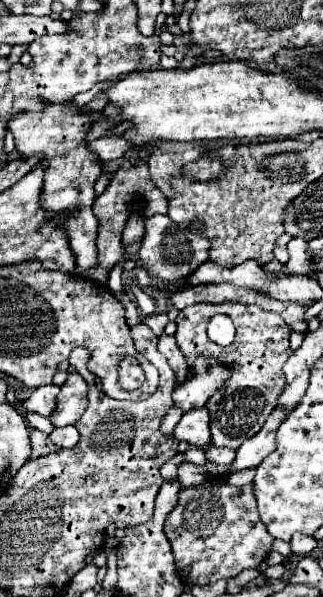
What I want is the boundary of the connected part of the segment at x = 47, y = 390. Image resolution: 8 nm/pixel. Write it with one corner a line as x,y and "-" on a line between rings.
41,385
29,395
27,401
19,403
19,411
33,411
43,417
49,417
55,411
57,395
59,395
57,385

